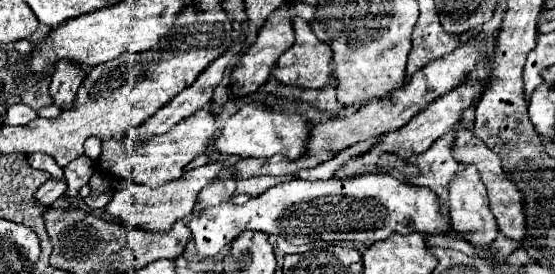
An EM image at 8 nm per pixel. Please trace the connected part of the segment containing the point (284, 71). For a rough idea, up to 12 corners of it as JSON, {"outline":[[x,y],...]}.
{"outline":[[293,17],[295,41],[277,59],[283,85],[323,89],[333,51]]}

